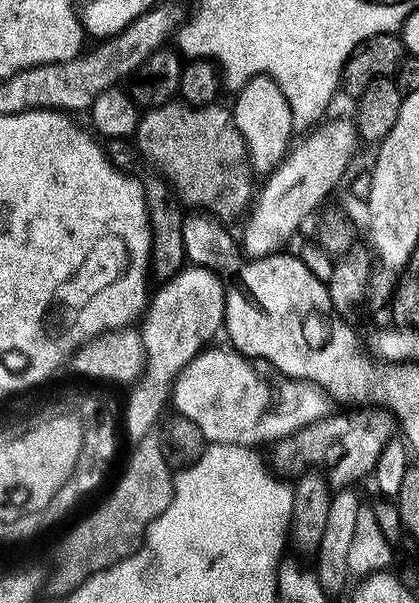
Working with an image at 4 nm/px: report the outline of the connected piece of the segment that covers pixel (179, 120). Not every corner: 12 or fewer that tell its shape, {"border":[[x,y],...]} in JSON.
{"border":[[174,99],[140,115],[140,156],[220,222],[257,180],[232,109]]}

